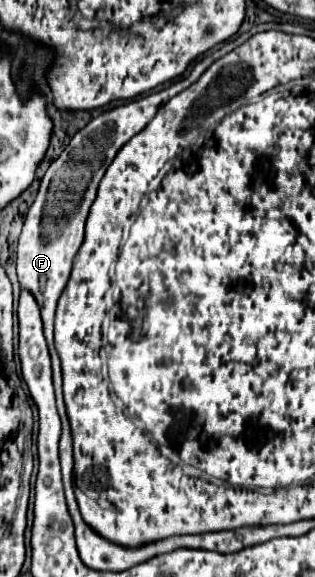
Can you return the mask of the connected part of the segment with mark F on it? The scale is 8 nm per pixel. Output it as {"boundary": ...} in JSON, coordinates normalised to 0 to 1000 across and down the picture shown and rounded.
{"boundary":[[[870,38],[832,40],[790,55],[749,61],[673,88],[667,95],[654,95],[610,123],[603,130],[571,140],[540,147],[533,154],[514,154],[502,161],[444,168],[432,175],[413,175],[400,182],[362,185],[349,192],[330,192],[324,199],[311,199],[305,206],[292,206],[267,224],[254,224],[229,244],[210,251],[210,258],[190,265],[190,272],[178,279],[165,279],[165,286],[152,289],[127,328],[121,328],[121,341],[102,352],[83,383],[76,383],[76,397],[63,404],[63,418],[57,418],[57,449],[51,449],[51,463],[57,463],[57,487],[63,487],[63,501],[95,504],[108,511],[108,518],[127,529],[133,539],[133,556],[140,556],[140,581],[152,591],[152,605],[159,605],[159,619],[165,619],[165,657],[171,657],[171,674],[178,674],[178,702],[184,702],[184,719],[197,726],[197,757],[190,757],[190,806],[197,806],[197,834],[203,834],[203,851],[229,851],[229,757],[222,757],[222,737],[216,737],[216,723],[210,723],[210,709],[203,709],[203,695],[197,695],[197,646],[190,646],[190,622],[184,612],[171,605],[165,594],[165,577],[171,577],[171,542],[178,542],[178,529],[184,518],[216,490],[222,470],[229,470],[229,456],[235,456],[235,442],[248,438],[260,418],[267,418],[267,390],[273,390],[273,376],[286,366],[286,355],[305,345],[305,328],[317,310],[330,307],[343,286],[356,282],[356,276],[368,272],[368,265],[381,262],[381,255],[394,248],[406,248],[432,231],[444,231],[502,196],[502,189],[546,172],[552,165],[565,165],[571,158],[597,154],[597,147],[610,147],[635,127],[648,127],[667,109],[679,109],[686,102],[698,102],[705,95],[730,92],[737,85],[749,85],[762,75],[778,75],[813,57],[870,50]]]}

